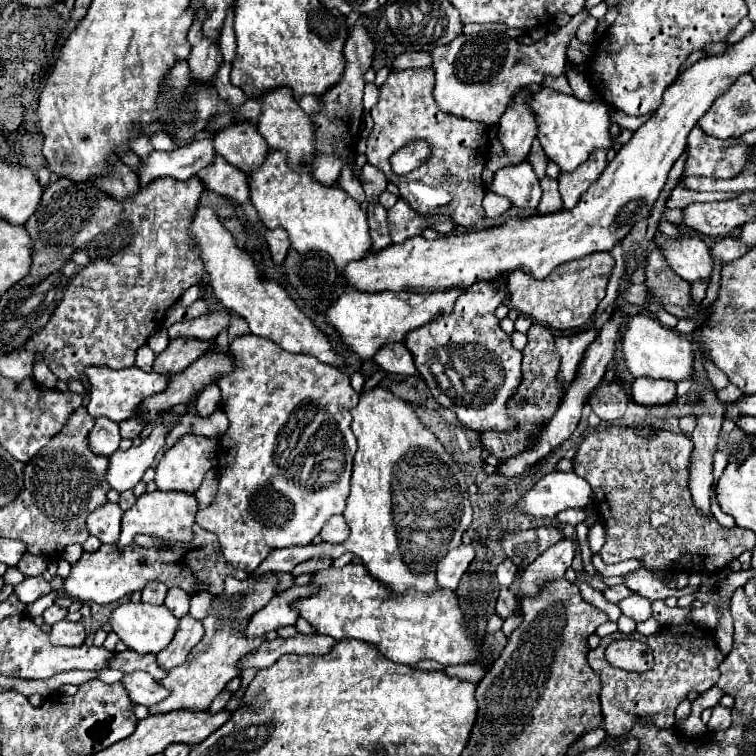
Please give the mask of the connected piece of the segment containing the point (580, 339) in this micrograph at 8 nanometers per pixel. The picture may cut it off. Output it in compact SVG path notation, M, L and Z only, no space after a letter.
M592 328L592 330L584 330L584 332L578 332L574 336L558 336L554 338L556 342L556 348L562 356L562 366L560 366L560 374L558 374L558 380L562 382L562 386L566 388L572 378L576 378L576 368L584 356L584 350L588 348L588 344L598 336L598 332Z

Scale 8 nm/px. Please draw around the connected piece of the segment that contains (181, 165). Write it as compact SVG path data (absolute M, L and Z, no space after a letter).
M196 140L190 146L184 148L174 148L168 152L158 152L152 150L146 160L142 160L138 178L140 185L146 186L150 180L170 176L176 180L188 180L192 178L198 170L208 166L214 160L214 148L212 140Z

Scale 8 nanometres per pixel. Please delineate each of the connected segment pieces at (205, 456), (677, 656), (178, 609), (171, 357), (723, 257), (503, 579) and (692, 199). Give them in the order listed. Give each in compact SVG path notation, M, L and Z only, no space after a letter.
M182 436L172 448L164 452L160 464L156 468L154 482L160 490L182 490L182 492L196 492L204 480L204 474L212 468L212 458L216 456L216 438L204 436Z
M684 622L668 628L660 628L652 636L636 634L636 640L646 642L654 652L654 666L648 672L627 672L620 668L614 668L606 660L606 648L612 640L622 638L624 634L614 632L612 636L602 638L602 644L596 650L590 650L588 662L592 670L602 680L600 690L600 704L602 704L602 716L604 716L604 728L610 736L622 736L632 730L636 720L644 720L648 724L654 724L658 728L672 728L674 726L674 710L676 706L686 700L690 690L698 690L700 694L710 690L720 672L718 666L724 660L724 654L718 650L712 632L704 630L702 626L696 626L694 622Z
M170 588L168 594L166 594L166 602L168 610L176 616L176 618L182 618L184 614L188 614L188 608L190 608L190 594L180 590L180 588Z
M196 338L170 340L168 348L162 354L158 354L154 362L154 370L160 374L182 372L208 350L210 350L210 342L206 340L196 340Z
M726 237L714 245L711 249L711 255L726 263L740 258L749 249L750 247L741 243L737 238Z
M508 558L498 566L498 570L496 570L496 576L498 576L498 582L502 584L502 586L510 586L512 582L514 582L514 574L516 574L516 566L514 566L514 562L510 562Z
M681 185L676 186L666 202L666 207L670 209L684 209L688 205L697 202L713 202L734 199L742 192L698 192L689 190Z

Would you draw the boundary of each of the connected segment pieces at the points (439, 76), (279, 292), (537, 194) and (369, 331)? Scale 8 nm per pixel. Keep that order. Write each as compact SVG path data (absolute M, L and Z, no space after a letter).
M586 10L572 16L572 20L554 34L526 46L518 44L504 32L478 32L472 36L460 34L446 46L432 50L436 86L434 98L442 110L460 118L478 120L488 126L498 124L500 116L508 108L510 98L524 86L542 84L546 76L562 76L566 70L566 48L574 38L580 22L588 16Z
M208 206L196 208L188 234L198 246L200 258L204 262L204 270L208 274L208 284L214 290L214 296L224 308L242 316L250 324L252 334L268 338L288 352L314 356L324 364L334 364L334 366L342 364L342 358L332 350L330 340L310 322L310 318L304 312L300 312L300 308L292 302L288 292L274 280L258 278L258 268L254 260L246 250L236 246L234 236L222 226L218 214L212 208Z
M530 162L498 170L488 190L506 196L518 208L536 208L542 198L542 188Z
M460 288L444 290L444 292L344 292L340 294L332 306L326 310L326 320L342 338L342 344L352 350L358 358L372 358L374 352L390 342L404 342L406 332L428 324L438 314L450 314L456 298L460 296Z

